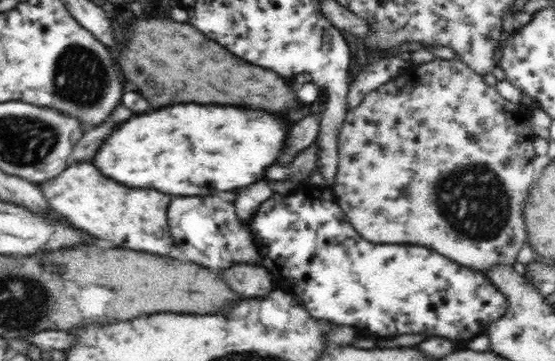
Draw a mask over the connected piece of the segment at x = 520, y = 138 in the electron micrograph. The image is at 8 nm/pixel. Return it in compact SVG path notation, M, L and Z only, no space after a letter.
M435 57L427 63L411 64L391 80L379 85L379 88L366 94L357 106L347 111L345 122L339 130L338 167L331 184L333 194L353 228L373 243L427 245L460 265L469 267L471 271L479 271L485 275L495 266L513 265L519 256L519 250L528 240L526 221L523 220L523 204L535 180L533 160L537 157L533 147L533 140L537 136L531 127L532 109L533 107L505 99L495 89L493 82L485 82L483 76L459 58L447 60Z

